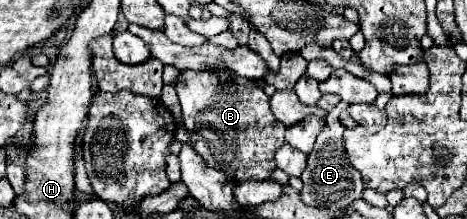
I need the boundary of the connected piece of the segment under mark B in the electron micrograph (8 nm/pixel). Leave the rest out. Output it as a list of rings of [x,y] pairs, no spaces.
[[[184,70],[176,82],[176,92],[182,104],[184,124],[190,132],[190,144],[192,148],[206,160],[210,168],[222,170],[228,178],[234,182],[242,180],[272,180],[272,172],[276,170],[276,164],[272,156],[276,154],[276,148],[284,144],[284,132],[286,126],[280,124],[270,110],[270,98],[264,94],[262,88],[256,88],[250,80],[244,80],[236,76],[234,72],[194,72]]]

